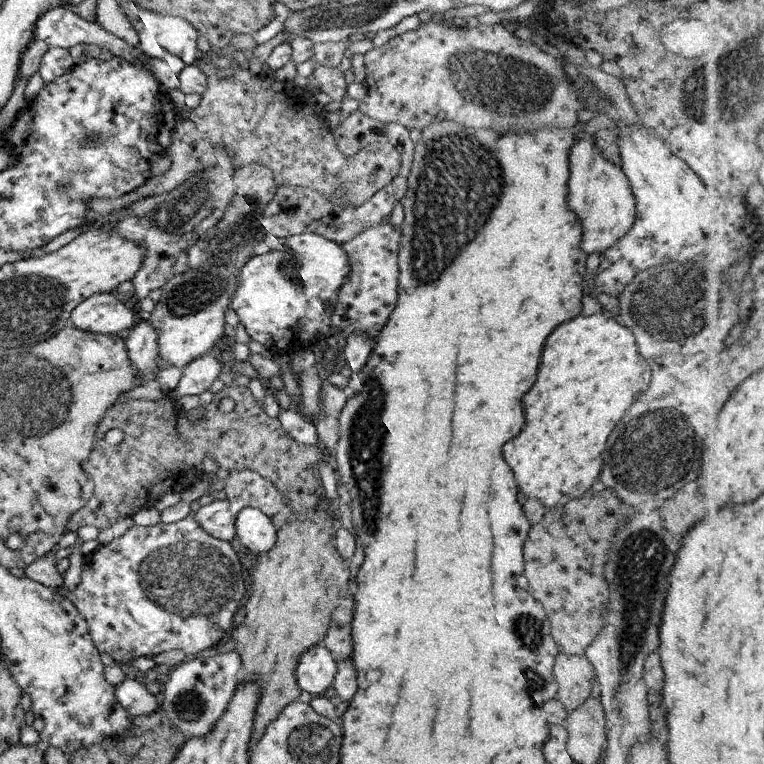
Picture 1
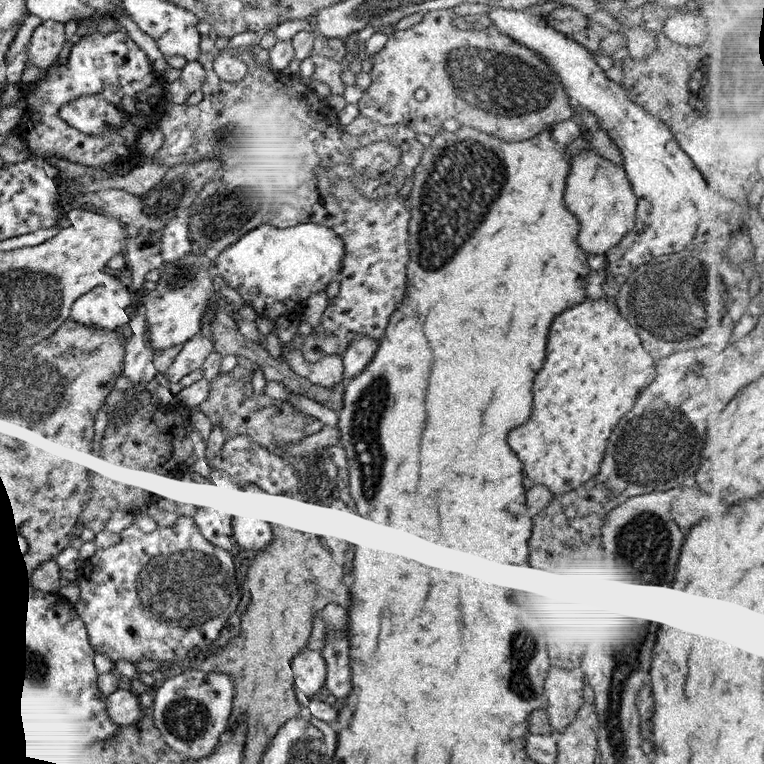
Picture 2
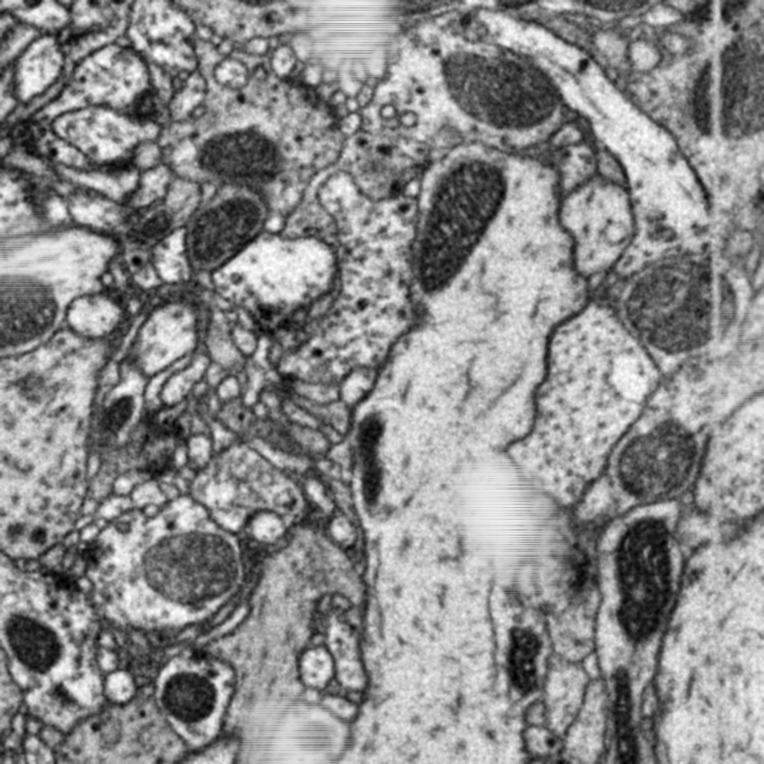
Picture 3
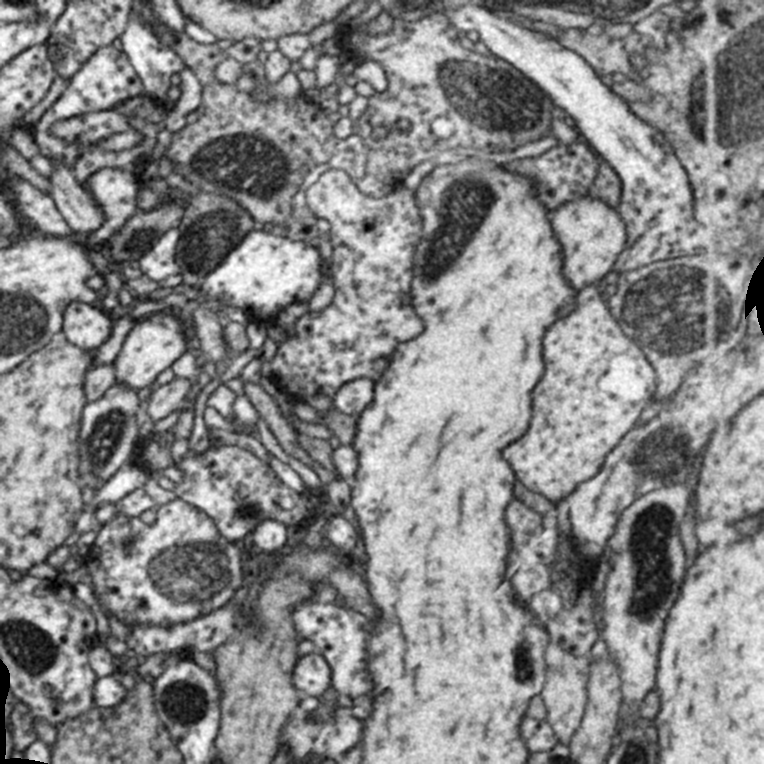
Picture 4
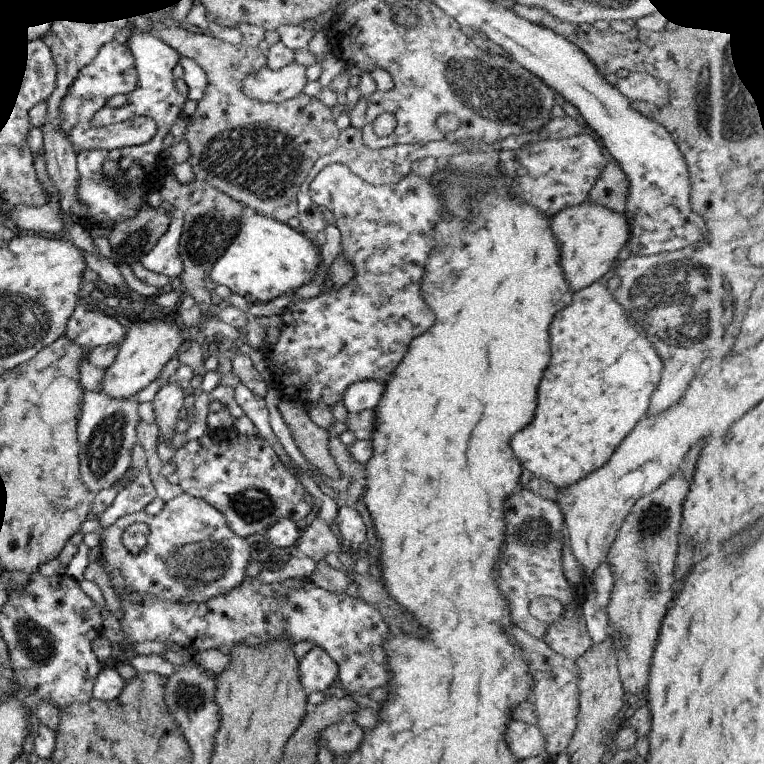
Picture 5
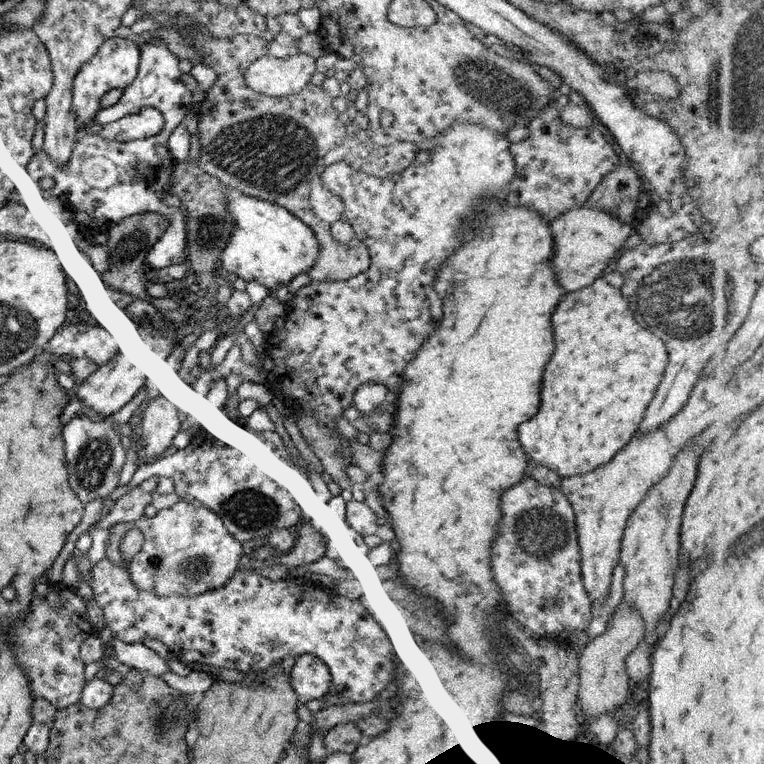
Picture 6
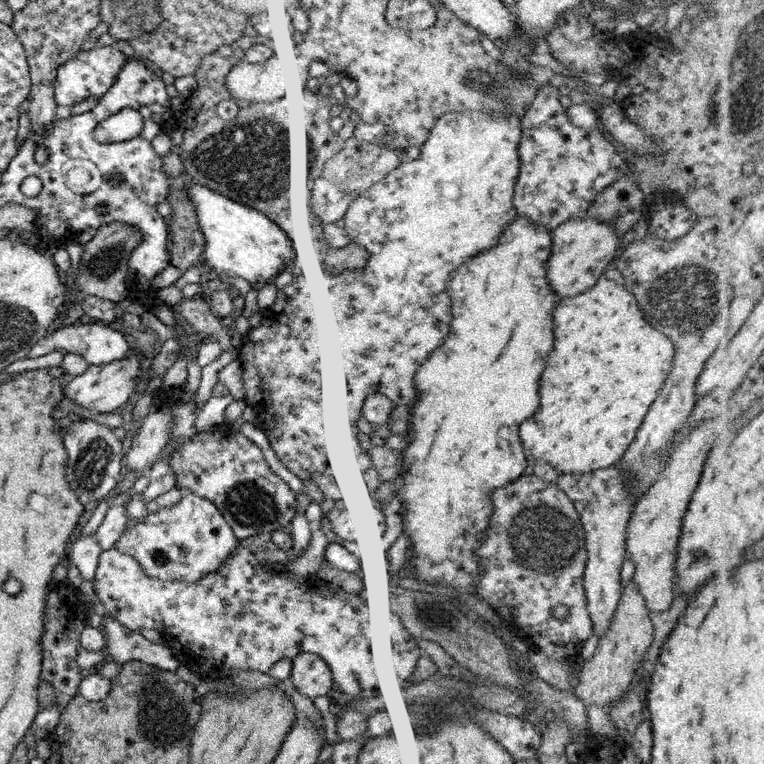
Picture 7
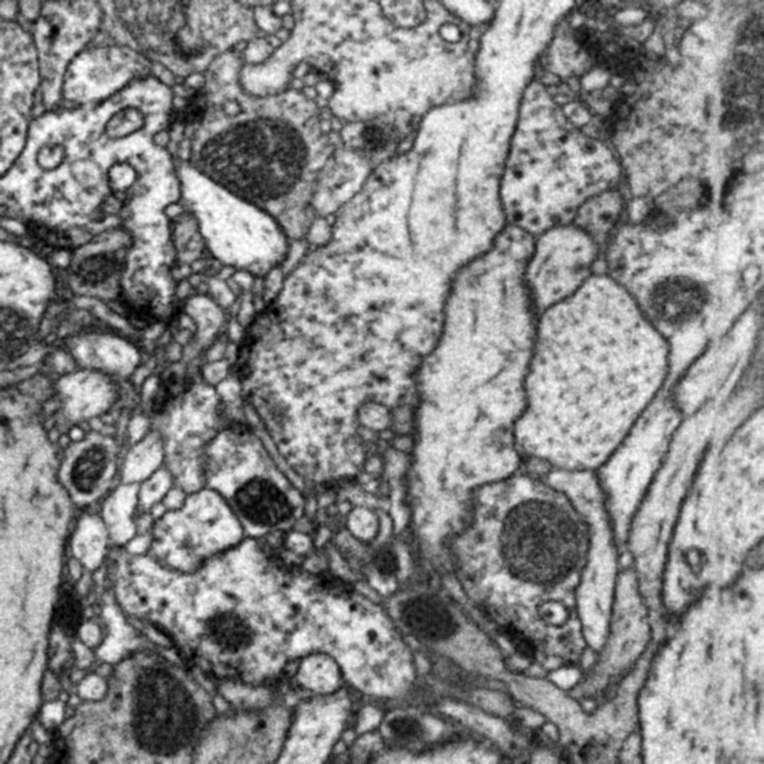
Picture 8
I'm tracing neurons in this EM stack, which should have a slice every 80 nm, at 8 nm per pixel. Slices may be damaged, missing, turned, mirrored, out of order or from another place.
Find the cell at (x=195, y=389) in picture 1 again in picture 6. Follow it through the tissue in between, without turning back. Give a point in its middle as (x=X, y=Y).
(x=161, y=422)

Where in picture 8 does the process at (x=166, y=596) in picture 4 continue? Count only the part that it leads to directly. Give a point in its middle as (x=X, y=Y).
(x=204, y=526)

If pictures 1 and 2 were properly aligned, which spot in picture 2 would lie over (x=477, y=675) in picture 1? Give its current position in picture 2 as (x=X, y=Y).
(x=467, y=671)

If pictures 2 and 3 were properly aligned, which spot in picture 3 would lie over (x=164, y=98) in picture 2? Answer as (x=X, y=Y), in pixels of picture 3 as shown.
(x=165, y=111)

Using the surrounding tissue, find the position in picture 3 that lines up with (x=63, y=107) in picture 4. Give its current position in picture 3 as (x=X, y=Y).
(x=68, y=101)

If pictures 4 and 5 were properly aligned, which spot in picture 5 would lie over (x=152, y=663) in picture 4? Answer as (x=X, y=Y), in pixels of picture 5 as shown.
(x=157, y=657)

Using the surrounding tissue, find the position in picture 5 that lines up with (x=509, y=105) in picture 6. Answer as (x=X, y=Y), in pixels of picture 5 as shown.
(x=504, y=109)

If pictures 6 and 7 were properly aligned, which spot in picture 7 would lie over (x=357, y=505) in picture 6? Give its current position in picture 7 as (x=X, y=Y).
(x=339, y=512)

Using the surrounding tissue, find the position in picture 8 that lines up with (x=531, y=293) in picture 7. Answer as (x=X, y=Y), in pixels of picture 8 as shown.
(x=522, y=294)

